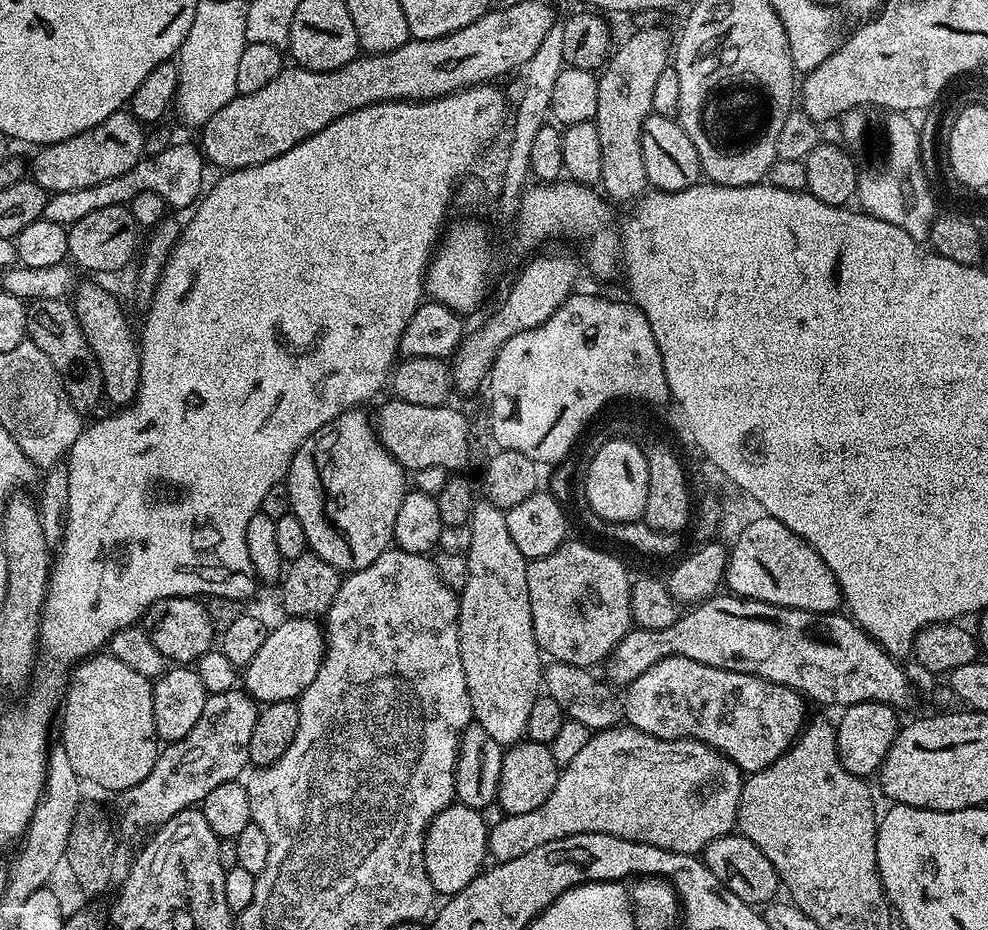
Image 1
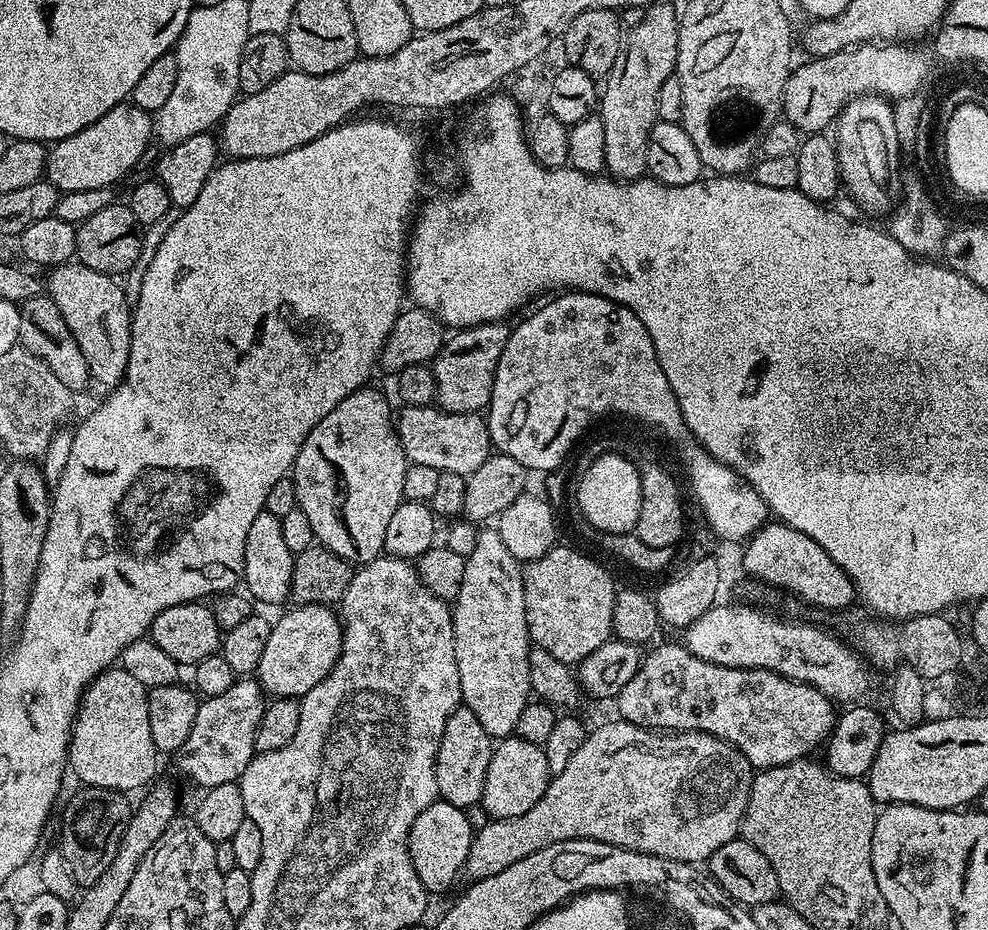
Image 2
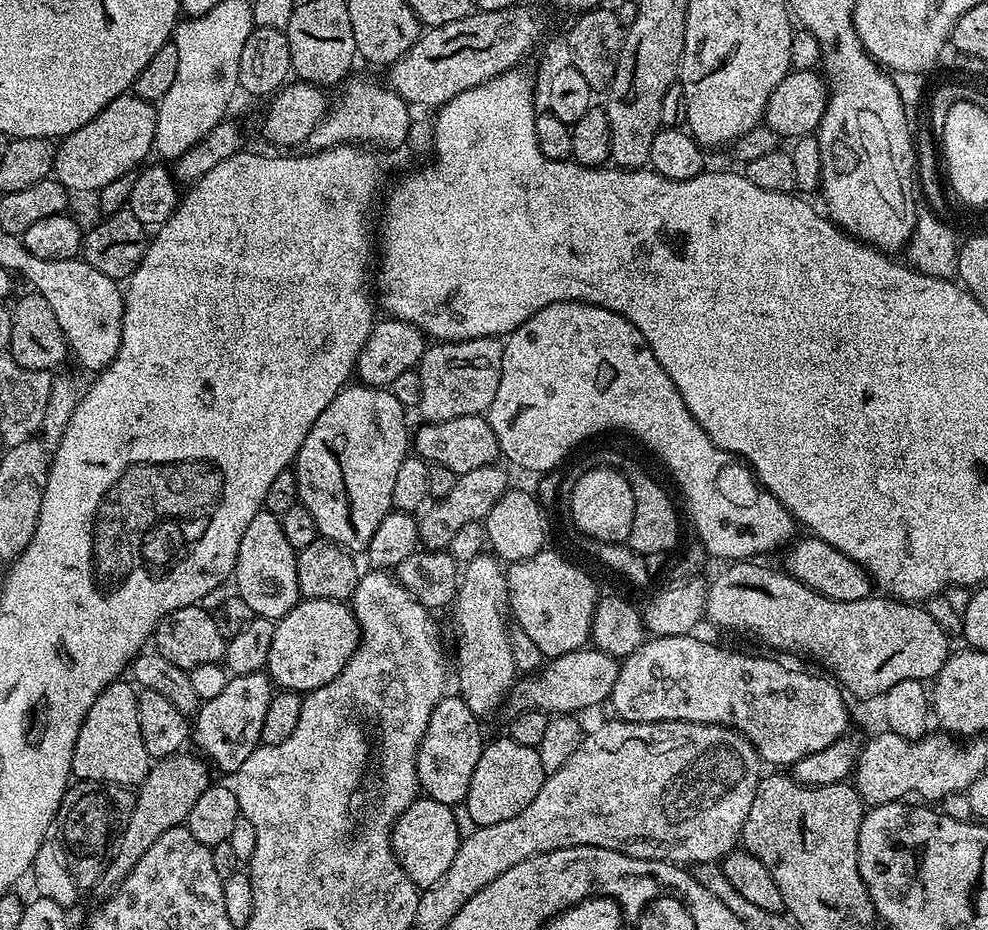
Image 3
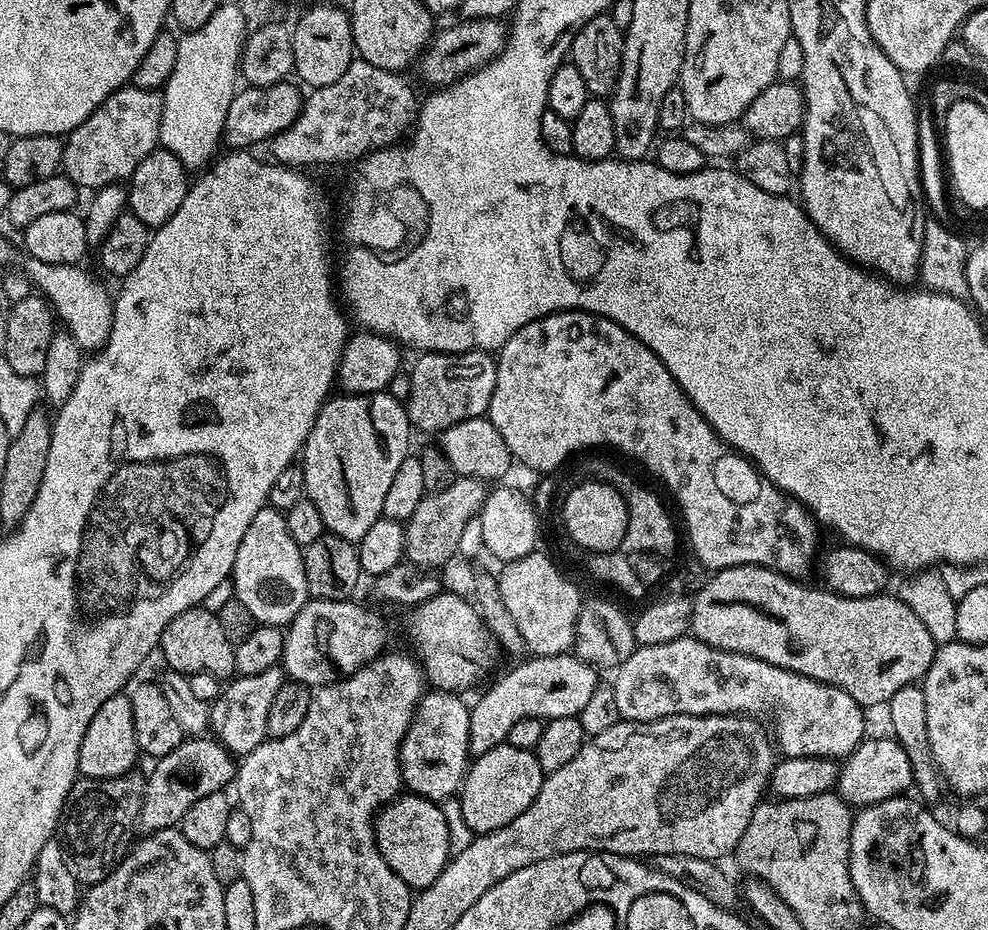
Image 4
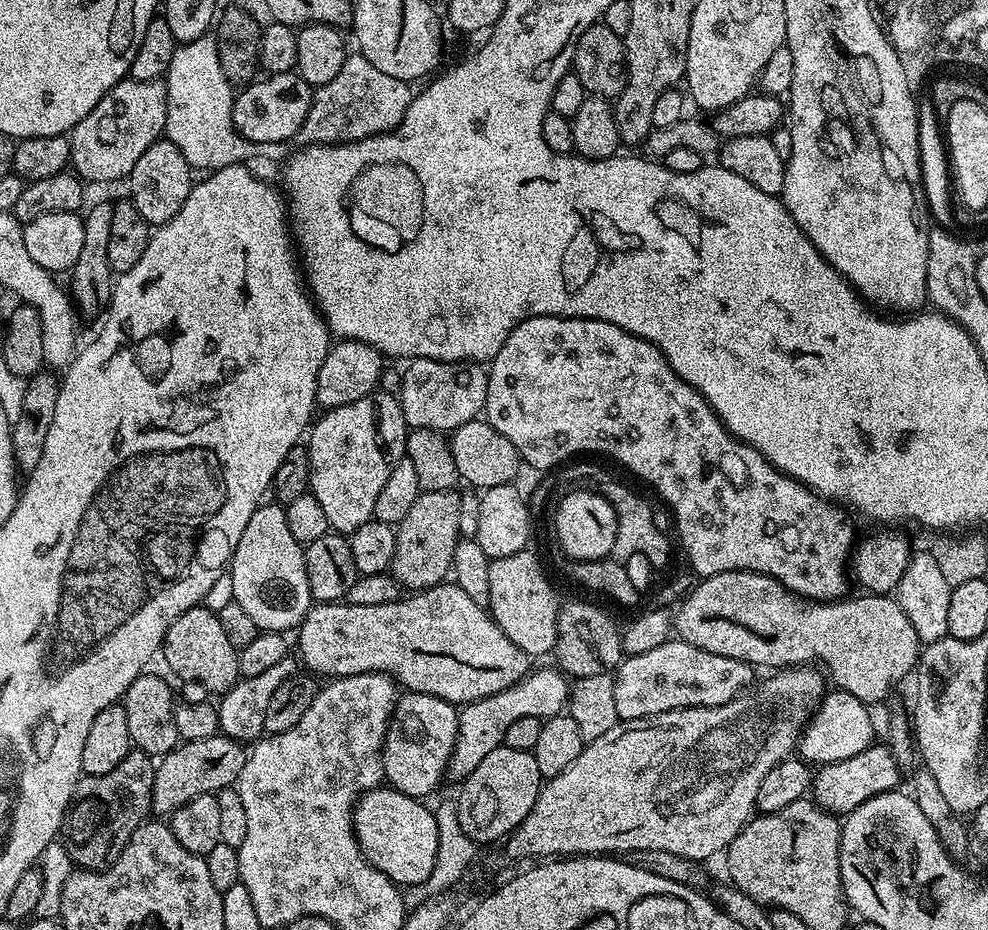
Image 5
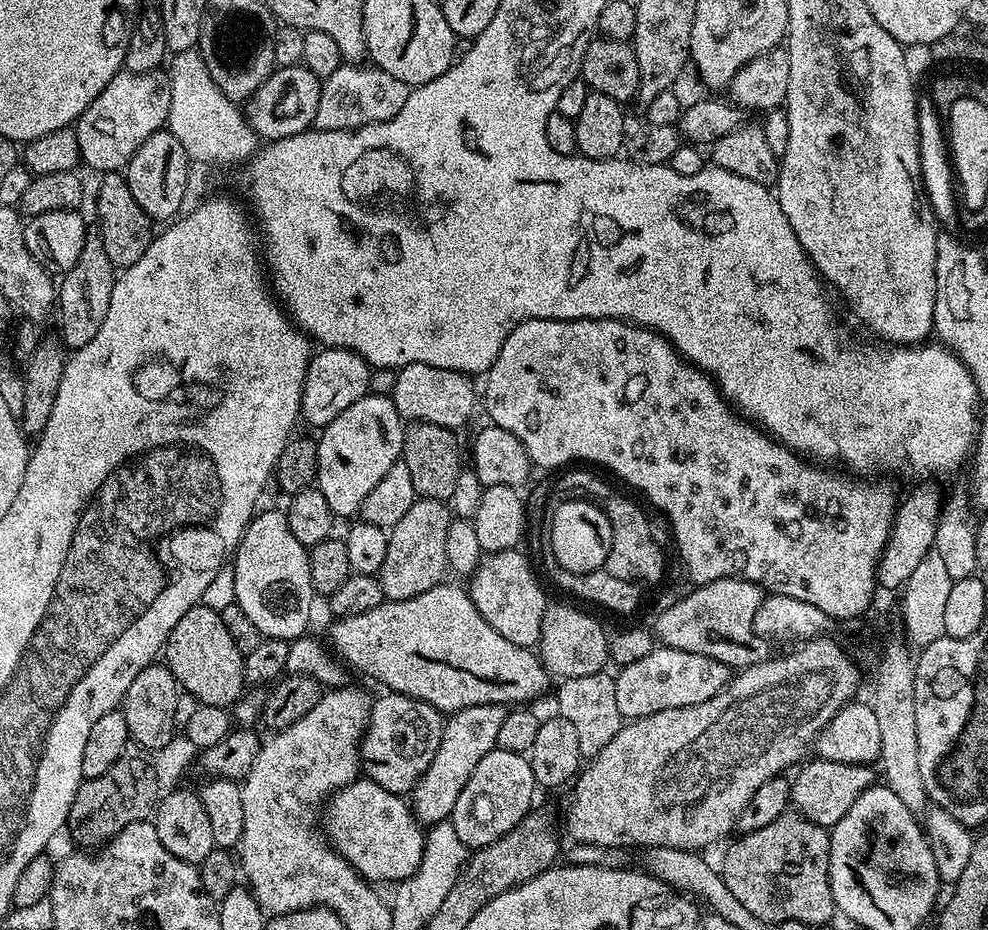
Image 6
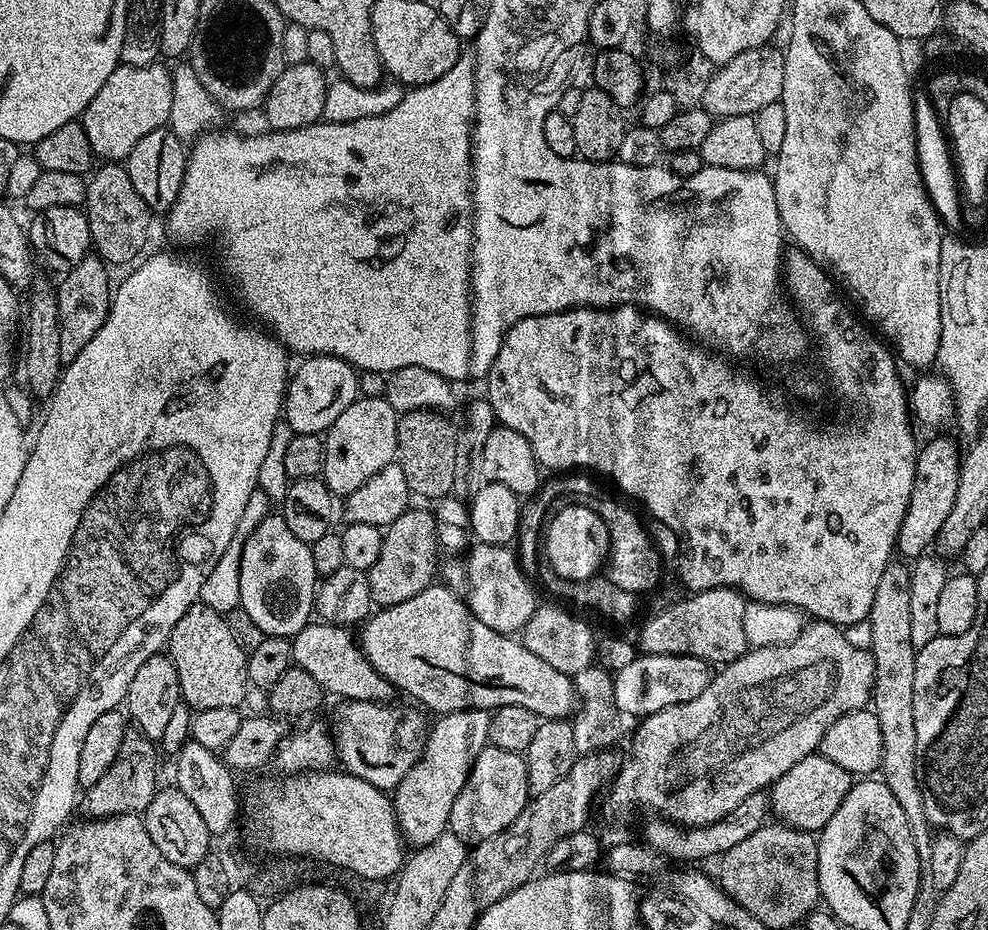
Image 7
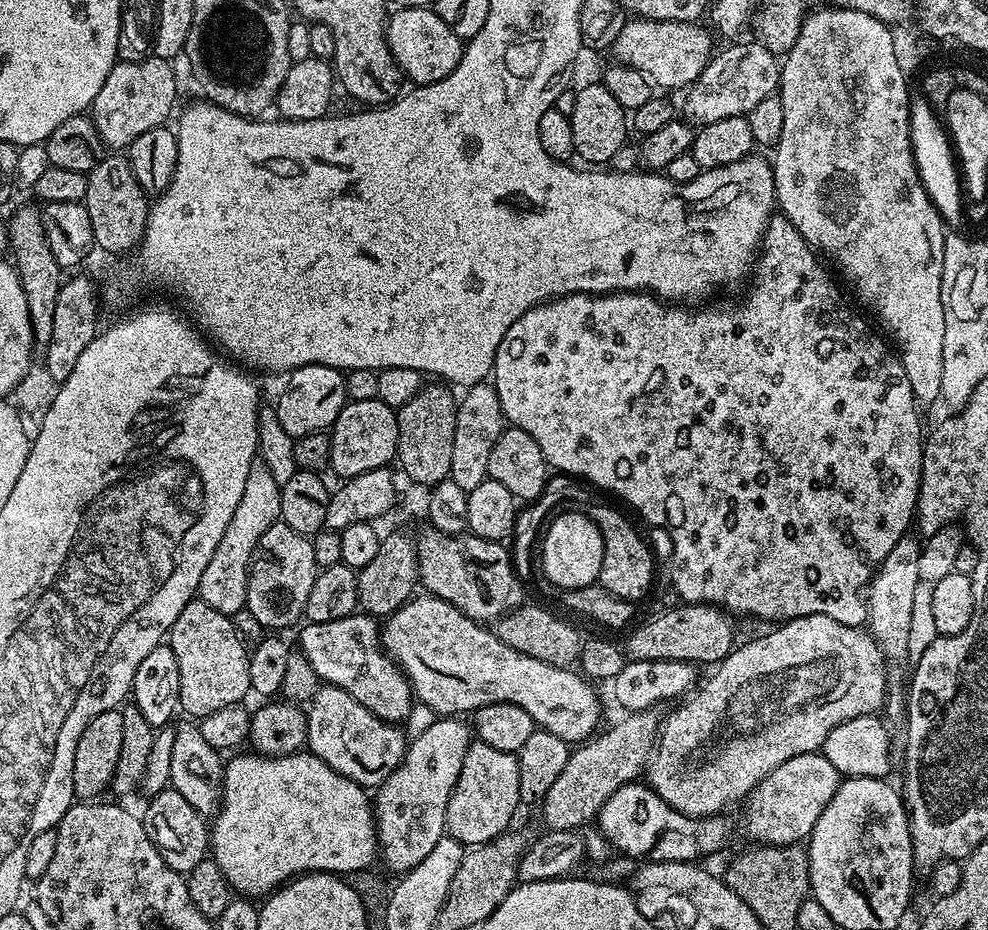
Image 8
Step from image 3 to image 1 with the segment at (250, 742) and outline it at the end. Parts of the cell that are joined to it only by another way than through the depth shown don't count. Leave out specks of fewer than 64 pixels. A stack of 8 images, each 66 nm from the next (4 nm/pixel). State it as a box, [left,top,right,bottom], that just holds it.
[116,689,259,838]

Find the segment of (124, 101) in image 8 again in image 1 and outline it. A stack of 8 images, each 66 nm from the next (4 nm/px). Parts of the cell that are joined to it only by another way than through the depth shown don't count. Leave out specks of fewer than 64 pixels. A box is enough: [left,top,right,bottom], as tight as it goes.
[30,110,145,192]

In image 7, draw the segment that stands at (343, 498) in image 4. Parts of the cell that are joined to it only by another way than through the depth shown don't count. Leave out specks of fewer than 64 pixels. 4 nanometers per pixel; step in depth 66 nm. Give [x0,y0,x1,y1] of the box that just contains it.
[322,398,398,498]

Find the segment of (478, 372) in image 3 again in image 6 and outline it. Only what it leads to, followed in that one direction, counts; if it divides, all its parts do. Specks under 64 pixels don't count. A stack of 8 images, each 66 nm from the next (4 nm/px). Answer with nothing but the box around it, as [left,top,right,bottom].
[391,364,478,430]

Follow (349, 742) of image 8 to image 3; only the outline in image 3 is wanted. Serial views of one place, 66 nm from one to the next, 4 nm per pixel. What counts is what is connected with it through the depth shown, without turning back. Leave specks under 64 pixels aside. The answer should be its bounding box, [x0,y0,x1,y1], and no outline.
[416,694,486,806]

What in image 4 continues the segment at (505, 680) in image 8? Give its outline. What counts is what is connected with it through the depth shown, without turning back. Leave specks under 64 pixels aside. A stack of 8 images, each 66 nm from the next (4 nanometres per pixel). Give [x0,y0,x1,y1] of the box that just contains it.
[280,590,497,693]

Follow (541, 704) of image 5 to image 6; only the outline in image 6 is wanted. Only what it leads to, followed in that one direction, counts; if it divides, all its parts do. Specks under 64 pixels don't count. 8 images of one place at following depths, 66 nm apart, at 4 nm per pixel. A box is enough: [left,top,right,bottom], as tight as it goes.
[410,704,506,826]

